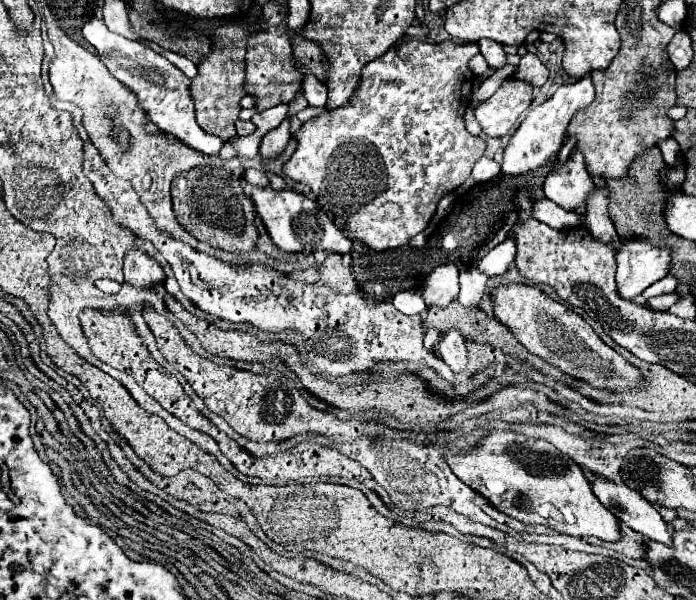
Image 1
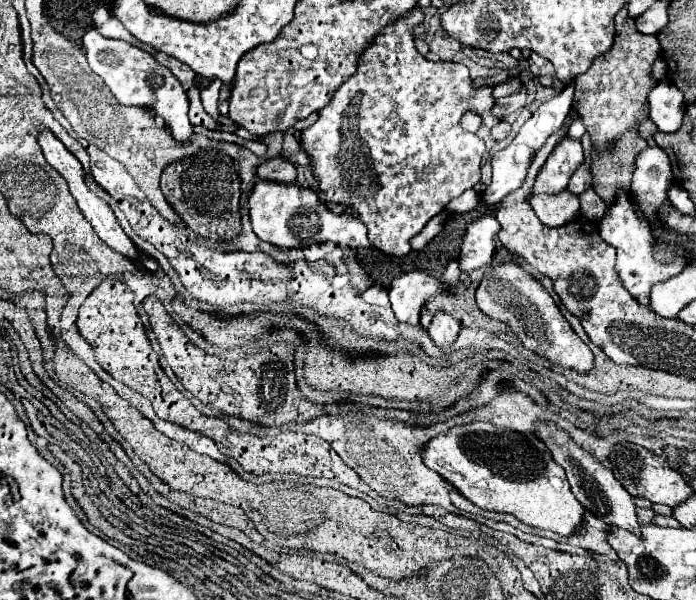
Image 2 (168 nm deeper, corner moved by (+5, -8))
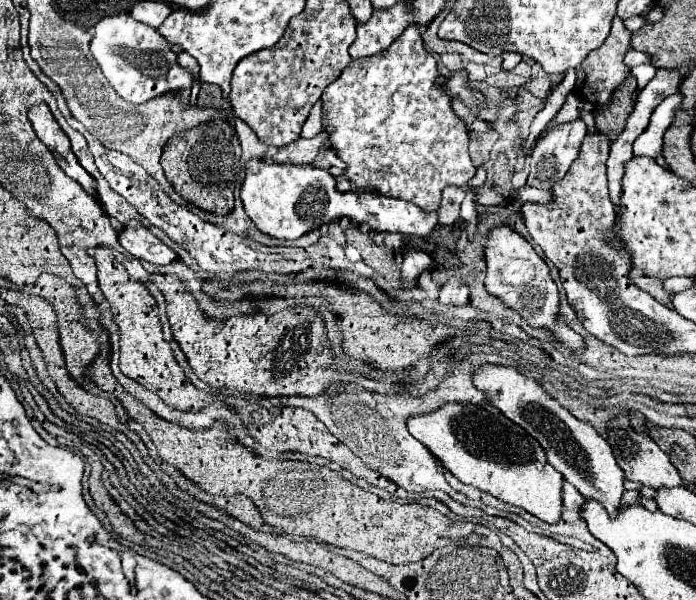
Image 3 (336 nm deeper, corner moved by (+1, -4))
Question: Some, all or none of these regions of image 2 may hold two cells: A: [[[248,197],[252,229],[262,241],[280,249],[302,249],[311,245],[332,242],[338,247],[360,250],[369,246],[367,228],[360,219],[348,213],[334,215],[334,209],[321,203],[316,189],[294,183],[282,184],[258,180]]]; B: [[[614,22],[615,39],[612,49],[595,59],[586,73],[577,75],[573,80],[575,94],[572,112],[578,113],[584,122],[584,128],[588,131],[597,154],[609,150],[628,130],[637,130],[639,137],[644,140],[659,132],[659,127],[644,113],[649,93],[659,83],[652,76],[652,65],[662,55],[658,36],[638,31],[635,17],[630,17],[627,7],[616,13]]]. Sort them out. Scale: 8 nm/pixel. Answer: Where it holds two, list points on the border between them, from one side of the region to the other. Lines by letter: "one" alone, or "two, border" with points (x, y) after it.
A: one
B: one

